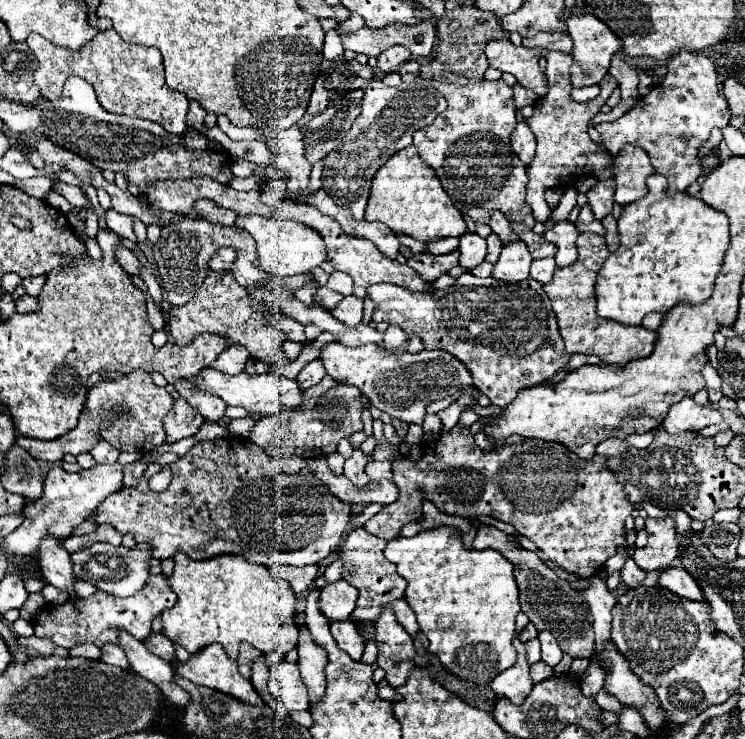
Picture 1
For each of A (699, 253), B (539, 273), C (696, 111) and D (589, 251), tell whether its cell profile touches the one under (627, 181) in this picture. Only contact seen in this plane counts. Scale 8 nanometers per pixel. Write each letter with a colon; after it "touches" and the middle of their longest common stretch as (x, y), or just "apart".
A: touches (644, 195)
B: apart
C: touches (642, 148)
D: apart

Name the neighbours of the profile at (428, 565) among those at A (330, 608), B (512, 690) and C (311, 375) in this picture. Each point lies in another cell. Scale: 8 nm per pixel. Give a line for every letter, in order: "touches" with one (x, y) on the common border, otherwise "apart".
A: apart
B: touches (506, 669)
C: apart

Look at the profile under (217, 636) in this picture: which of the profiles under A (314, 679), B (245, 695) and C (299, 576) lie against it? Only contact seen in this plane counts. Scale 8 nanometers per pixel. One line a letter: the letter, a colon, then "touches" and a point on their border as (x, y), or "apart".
A: touches (298, 630)
B: touches (218, 644)
C: touches (284, 582)

